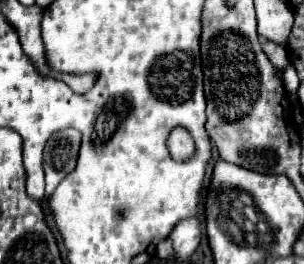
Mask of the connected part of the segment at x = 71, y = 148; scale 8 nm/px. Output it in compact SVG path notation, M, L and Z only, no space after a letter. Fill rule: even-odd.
M64 134L64 138L50 138L44 150L44 168L46 168L46 198L52 196L62 178L66 178L78 160L82 138L72 138L72 134Z

